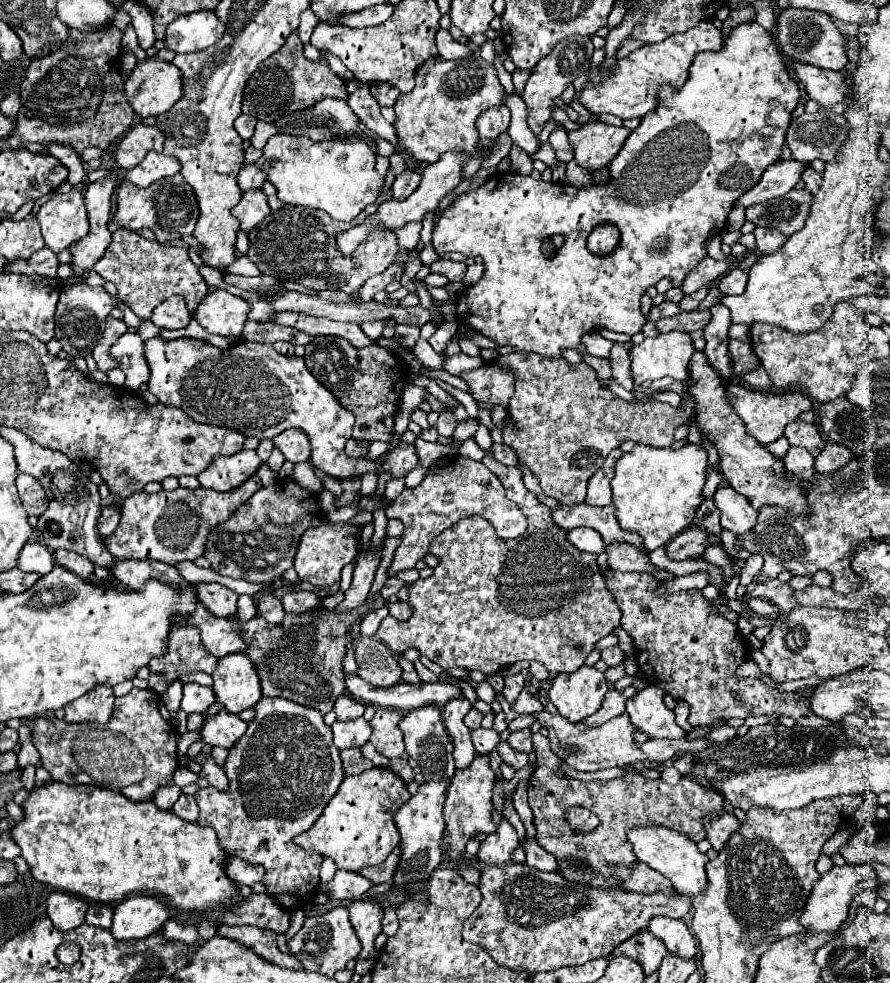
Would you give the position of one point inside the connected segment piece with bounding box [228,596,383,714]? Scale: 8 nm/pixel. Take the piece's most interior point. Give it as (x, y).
(302, 660)

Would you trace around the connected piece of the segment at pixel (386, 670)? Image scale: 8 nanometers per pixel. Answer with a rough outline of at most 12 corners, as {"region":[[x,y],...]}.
{"region":[[383,640],[353,644],[363,680],[383,688],[401,682],[401,666]]}

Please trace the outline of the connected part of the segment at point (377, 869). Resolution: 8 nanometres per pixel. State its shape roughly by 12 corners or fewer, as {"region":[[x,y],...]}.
{"region":[[397,846],[385,862],[361,870],[373,884],[381,884],[393,878],[397,868]]}

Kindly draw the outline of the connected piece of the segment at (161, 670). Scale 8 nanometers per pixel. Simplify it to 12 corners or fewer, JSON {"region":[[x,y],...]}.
{"region":[[193,626],[173,628],[169,652],[152,658],[149,688],[165,684],[183,674],[207,672],[217,658],[201,644]]}

